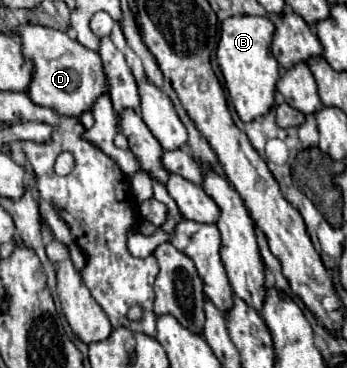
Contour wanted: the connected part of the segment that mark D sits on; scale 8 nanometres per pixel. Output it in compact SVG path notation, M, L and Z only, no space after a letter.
M18 25L16 33L22 41L24 57L32 61L28 97L36 105L54 109L64 117L80 117L84 111L92 109L98 95L108 91L108 83L104 81L104 67L96 51L86 49L66 33L44 25Z

